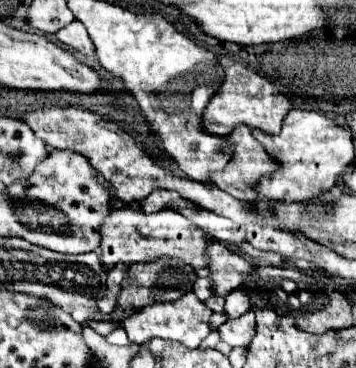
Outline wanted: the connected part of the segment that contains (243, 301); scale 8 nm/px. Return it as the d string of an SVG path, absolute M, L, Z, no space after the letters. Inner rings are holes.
M236 289L226 297L226 313L230 317L238 317L250 309L250 293L246 289Z

